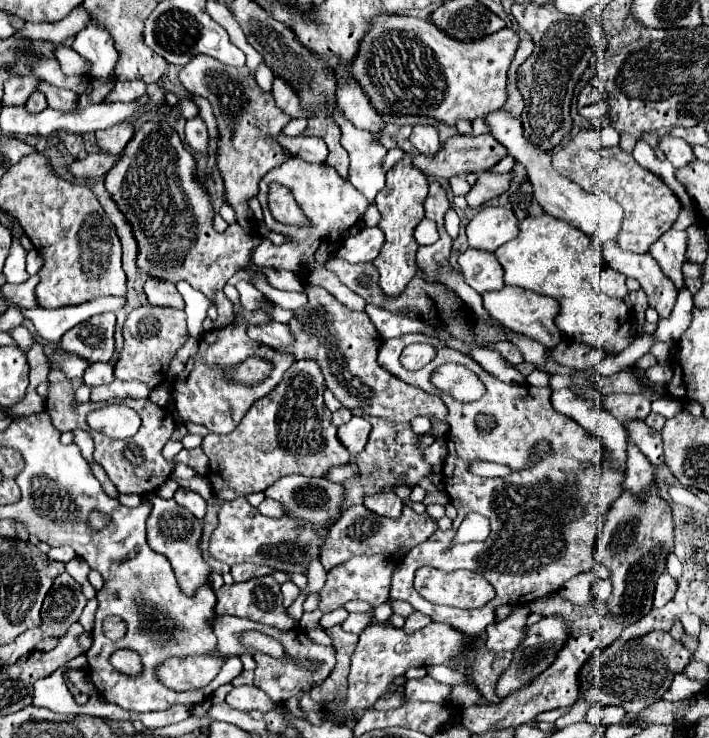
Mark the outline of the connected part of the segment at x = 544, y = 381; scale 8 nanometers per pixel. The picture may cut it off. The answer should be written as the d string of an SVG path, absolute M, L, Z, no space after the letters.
M535 369L535 371L527 377L527 383L535 385L535 387L549 387L549 377L551 377L551 373Z

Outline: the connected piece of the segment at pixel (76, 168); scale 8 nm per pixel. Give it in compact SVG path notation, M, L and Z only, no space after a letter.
M95 153L83 161L77 159L73 165L69 165L69 171L81 179L99 179L99 177L107 175L107 171L115 165L115 161L117 161L117 157L111 157L105 153Z

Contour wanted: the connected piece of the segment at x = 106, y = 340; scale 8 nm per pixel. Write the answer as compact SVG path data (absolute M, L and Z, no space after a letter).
M101 313L69 329L61 339L61 347L71 355L85 357L89 363L109 361L115 351L113 333L115 313Z

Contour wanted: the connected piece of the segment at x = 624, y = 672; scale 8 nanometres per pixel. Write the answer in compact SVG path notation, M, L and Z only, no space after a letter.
M651 631L631 641L617 639L605 649L595 649L579 671L579 693L589 705L617 705L623 707L627 717L637 715L641 707L657 703L671 687L671 681L691 661L691 651L675 641L665 631Z

